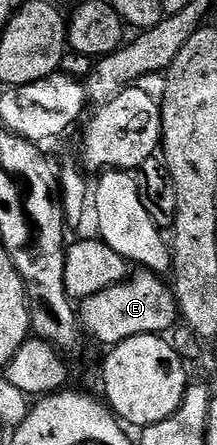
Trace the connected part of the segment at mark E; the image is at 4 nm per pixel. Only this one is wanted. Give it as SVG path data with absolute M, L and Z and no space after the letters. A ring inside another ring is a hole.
M141 268L133 273L130 273L124 282L116 282L113 286L103 288L103 292L95 292L91 296L80 299L79 321L82 331L88 337L90 334L95 341L102 342L105 348L115 347L123 340L134 338L135 336L143 336L144 334L165 336L174 329L174 327L172 328L173 325L178 325L177 297L173 294L172 285L162 275L155 274L152 270Z

